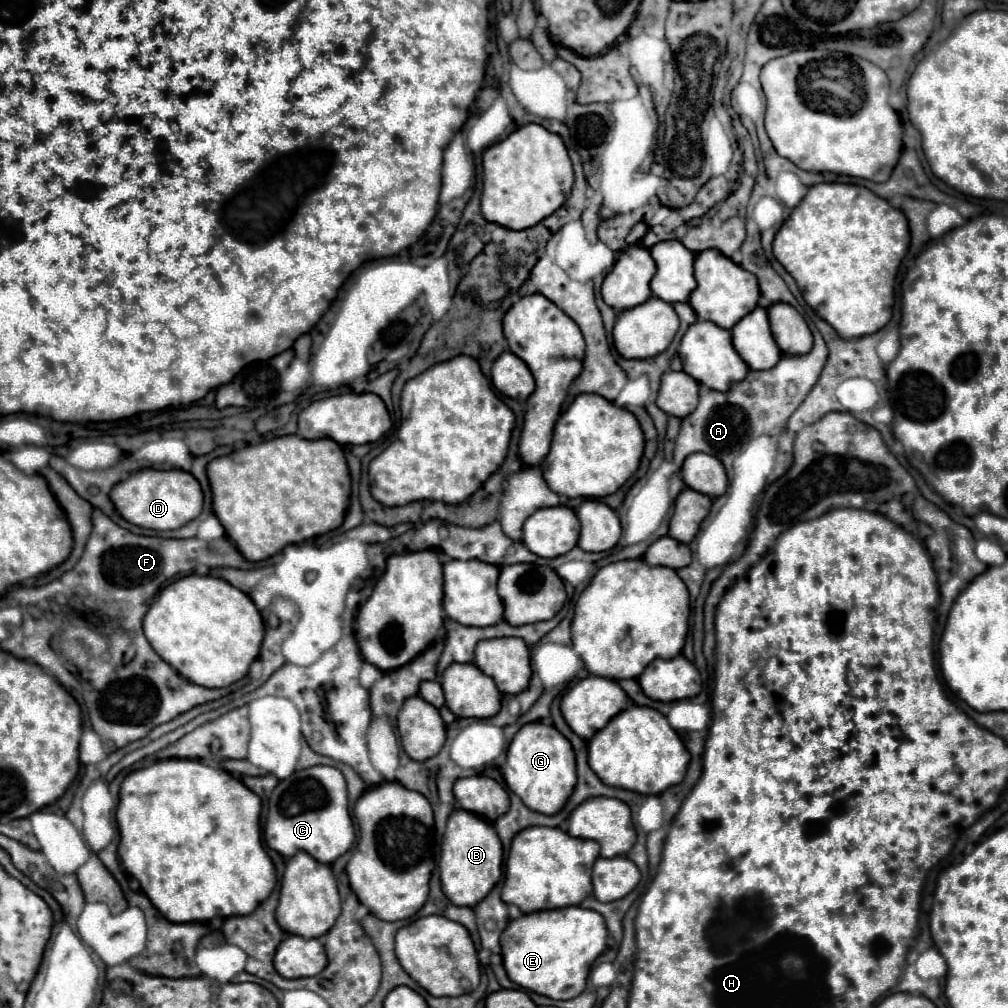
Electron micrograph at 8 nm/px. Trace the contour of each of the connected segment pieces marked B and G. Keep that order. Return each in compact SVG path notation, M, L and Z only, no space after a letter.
M456 809L448 817L438 867L442 891L446 893L446 897L454 905L474 907L480 899L484 899L484 895L488 895L488 891L502 875L502 845L494 831L494 825L476 813Z
M540 721L526 723L514 735L508 747L506 767L502 775L510 791L516 793L526 807L544 815L554 815L564 807L566 799L572 795L572 789L576 785L574 749L554 725L544 725Z

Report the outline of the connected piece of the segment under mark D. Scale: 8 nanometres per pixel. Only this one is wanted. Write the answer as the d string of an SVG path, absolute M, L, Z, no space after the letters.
M140 469L132 473L128 479L114 485L110 499L114 501L120 515L144 529L178 529L186 525L188 521L196 519L202 511L204 493L200 483L192 473L186 473L182 469L170 469L170 471L156 471L156 469Z

